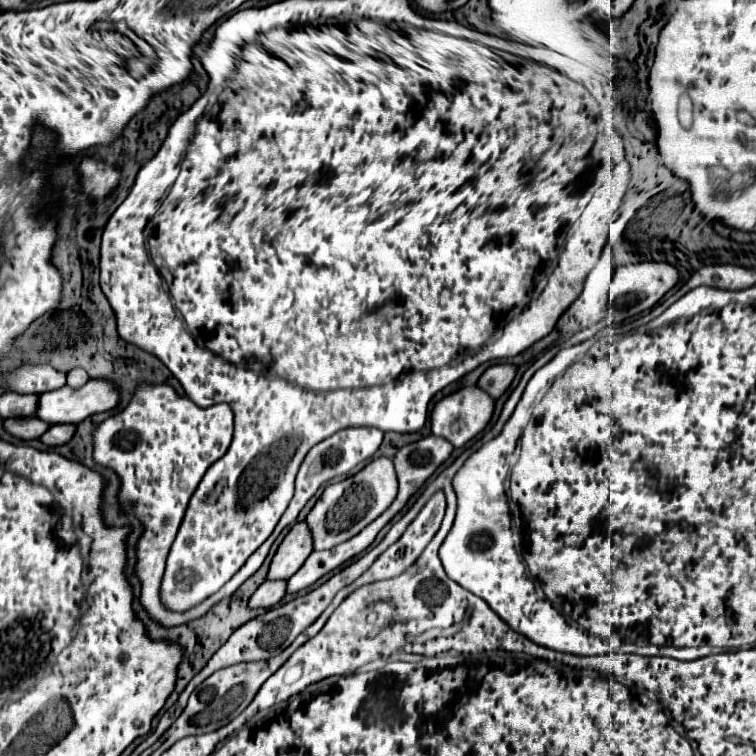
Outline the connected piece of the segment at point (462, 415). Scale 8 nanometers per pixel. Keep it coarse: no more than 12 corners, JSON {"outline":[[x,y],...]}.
{"outline":[[464,387],[436,403],[432,433],[454,447],[474,439],[494,401]]}

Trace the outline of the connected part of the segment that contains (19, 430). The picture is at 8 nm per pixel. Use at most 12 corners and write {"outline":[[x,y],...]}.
{"outline":[[38,417],[4,419],[6,433],[30,441],[50,425]]}

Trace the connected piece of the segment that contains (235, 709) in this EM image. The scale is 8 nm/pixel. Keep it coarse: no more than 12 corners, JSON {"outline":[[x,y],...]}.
{"outline":[[306,641],[198,685],[170,741],[228,725]]}

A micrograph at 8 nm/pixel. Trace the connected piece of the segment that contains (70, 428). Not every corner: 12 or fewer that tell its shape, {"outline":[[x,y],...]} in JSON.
{"outline":[[52,425],[40,441],[46,447],[64,445],[76,425]]}

